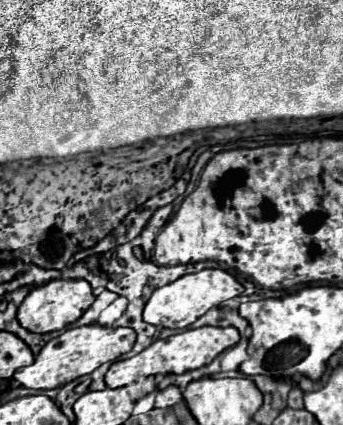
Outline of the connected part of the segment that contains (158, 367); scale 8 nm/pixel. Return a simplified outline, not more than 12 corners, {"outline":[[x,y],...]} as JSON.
{"outline":[[232,326],[188,328],[106,372],[108,388],[184,374],[236,346]]}

